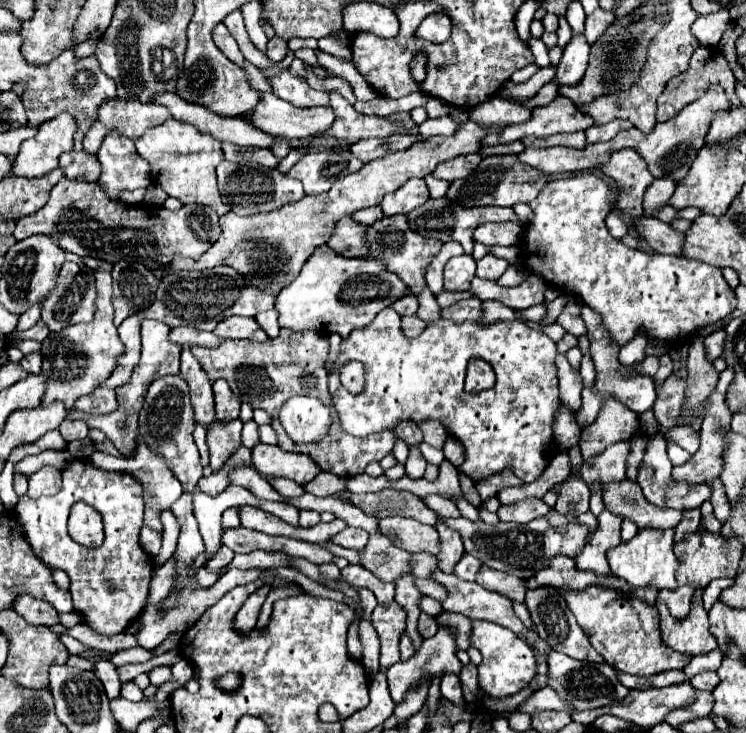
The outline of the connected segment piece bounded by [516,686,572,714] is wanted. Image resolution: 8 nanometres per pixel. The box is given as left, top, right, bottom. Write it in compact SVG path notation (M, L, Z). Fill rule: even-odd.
M548 686L542 690L536 690L528 702L522 702L522 706L518 706L516 712L524 712L524 714L534 714L534 712L542 712L542 710L566 710L572 712L572 708L568 706L568 702L560 700L556 696L556 692L552 692Z

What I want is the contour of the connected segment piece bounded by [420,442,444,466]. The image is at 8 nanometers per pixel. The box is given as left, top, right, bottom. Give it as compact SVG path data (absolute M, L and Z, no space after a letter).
M422 442L422 444L420 444L420 450L422 450L422 454L424 454L426 462L430 462L430 464L436 464L436 466L438 466L438 464L444 460L444 454L442 454L442 450L436 450L436 448L428 446L426 442Z

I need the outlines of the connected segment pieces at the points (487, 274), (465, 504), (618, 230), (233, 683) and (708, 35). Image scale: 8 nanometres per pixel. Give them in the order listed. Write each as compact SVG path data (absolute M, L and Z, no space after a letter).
M488 254L488 256L484 256L482 260L478 260L476 276L486 278L486 280L498 280L498 278L504 274L506 268L508 268L508 262L506 262L506 260Z
M462 494L456 498L456 506L458 506L458 510L460 510L460 514L462 514L464 518L468 518L468 520L478 520L478 510L476 510L476 506L472 506Z
M616 212L606 216L606 228L614 238L622 238L626 234L626 230L628 230L628 226L622 222L622 218Z
M224 674L224 678L220 676L216 682L222 690L234 690L240 686L240 674Z
M720 10L718 14L708 14L708 16L698 16L696 22L692 24L692 34L696 36L696 40L706 46L706 48L714 48L718 46L726 26L728 26L730 18L726 10Z

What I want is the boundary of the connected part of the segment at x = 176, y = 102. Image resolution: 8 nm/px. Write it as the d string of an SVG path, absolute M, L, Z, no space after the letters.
M158 92L152 96L152 102L166 106L172 118L180 122L188 122L196 126L200 132L210 134L220 142L232 142L244 148L272 148L274 146L276 138L256 130L254 126L248 126L248 122L244 122L242 118L220 118L218 114L204 110L204 106L184 102L174 92Z

